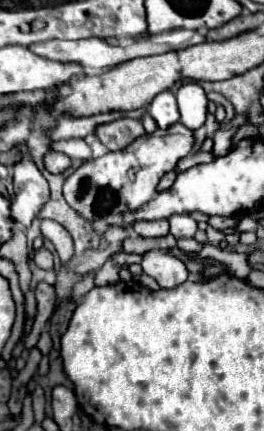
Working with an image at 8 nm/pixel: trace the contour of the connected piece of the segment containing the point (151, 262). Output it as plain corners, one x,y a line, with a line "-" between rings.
161,249
147,251
143,255
141,267
147,275
151,275
159,283
159,287
171,289
187,279
185,263
179,257
175,257
171,251
161,251

